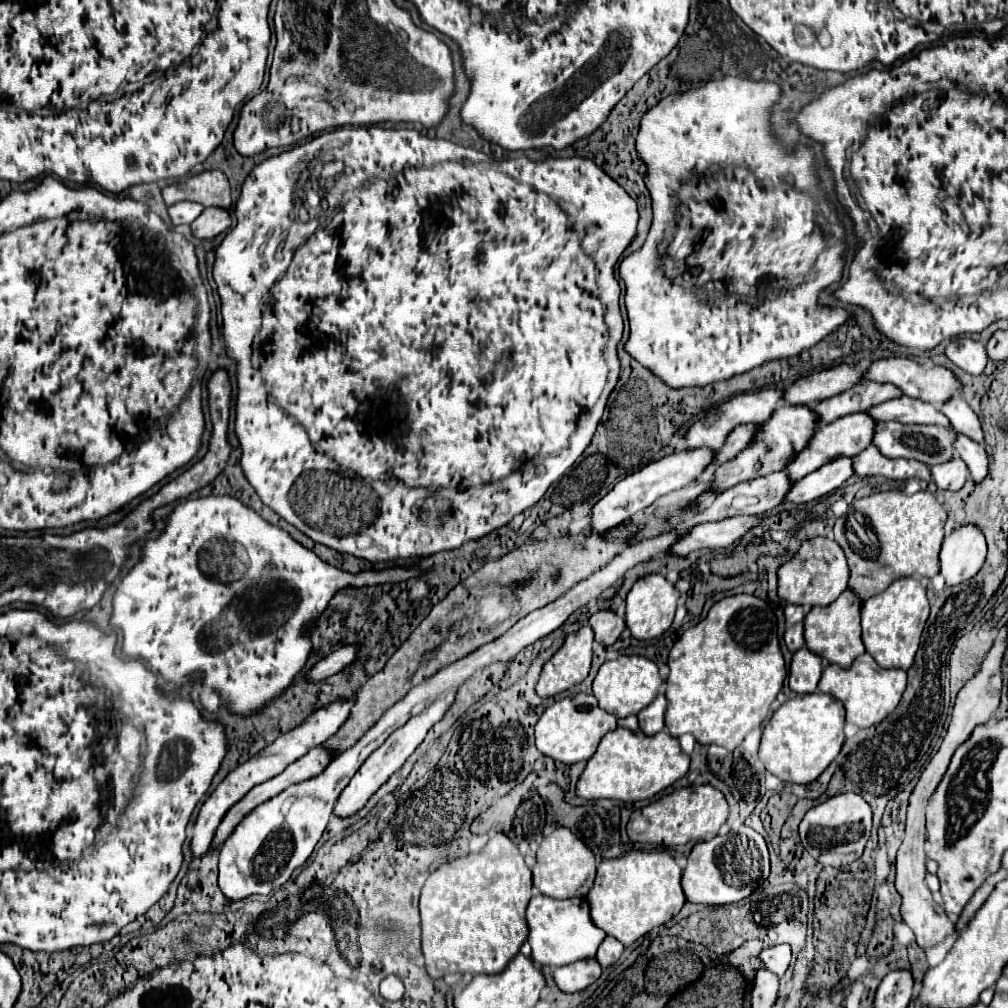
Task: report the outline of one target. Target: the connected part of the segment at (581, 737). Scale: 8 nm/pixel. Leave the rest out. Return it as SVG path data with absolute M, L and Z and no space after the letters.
M578 693L556 701L542 713L542 717L536 723L536 747L538 751L560 763L588 761L596 753L602 737L614 729L616 717L604 711L594 695Z

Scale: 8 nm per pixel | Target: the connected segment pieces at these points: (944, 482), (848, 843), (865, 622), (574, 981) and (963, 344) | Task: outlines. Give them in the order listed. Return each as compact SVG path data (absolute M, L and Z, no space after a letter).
M956 457L948 463L942 463L942 465L934 465L932 467L932 479L936 483L938 489L946 489L946 491L960 491L968 479L968 467L966 463Z
M856 793L834 795L828 801L812 807L802 823L800 823L800 841L804 849L822 865L830 867L846 867L854 863L870 837L872 829L872 809L870 805Z
M900 577L886 591L862 601L862 641L866 651L884 669L908 669L920 647L924 623L930 615L926 587L918 577Z
M594 957L584 959L584 961L582 959L580 961L574 961L574 963L564 965L564 967L558 967L554 971L556 985L562 991L566 991L566 993L576 993L576 991L586 989L598 977L600 977L600 963Z
M964 337L960 341L954 339L946 347L946 355L956 367L960 367L962 371L966 371L970 375L980 375L988 363L986 347L980 341L974 341L970 337Z

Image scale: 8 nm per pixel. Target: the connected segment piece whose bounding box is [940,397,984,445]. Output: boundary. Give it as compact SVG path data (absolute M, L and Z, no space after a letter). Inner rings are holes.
M952 397L948 403L940 407L940 411L950 419L954 431L984 445L984 433L982 433L978 415L972 411L972 407L962 397Z

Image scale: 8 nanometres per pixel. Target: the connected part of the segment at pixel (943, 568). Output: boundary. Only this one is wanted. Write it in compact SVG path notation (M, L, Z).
M974 525L954 529L942 543L940 573L946 587L960 585L972 579L984 563L986 541Z

